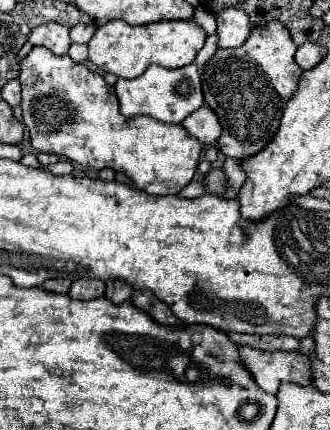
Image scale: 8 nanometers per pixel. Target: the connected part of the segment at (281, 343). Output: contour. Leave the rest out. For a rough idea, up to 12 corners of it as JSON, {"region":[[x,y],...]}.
{"region":[[227,334],[237,344],[261,350],[297,350],[291,336]]}

